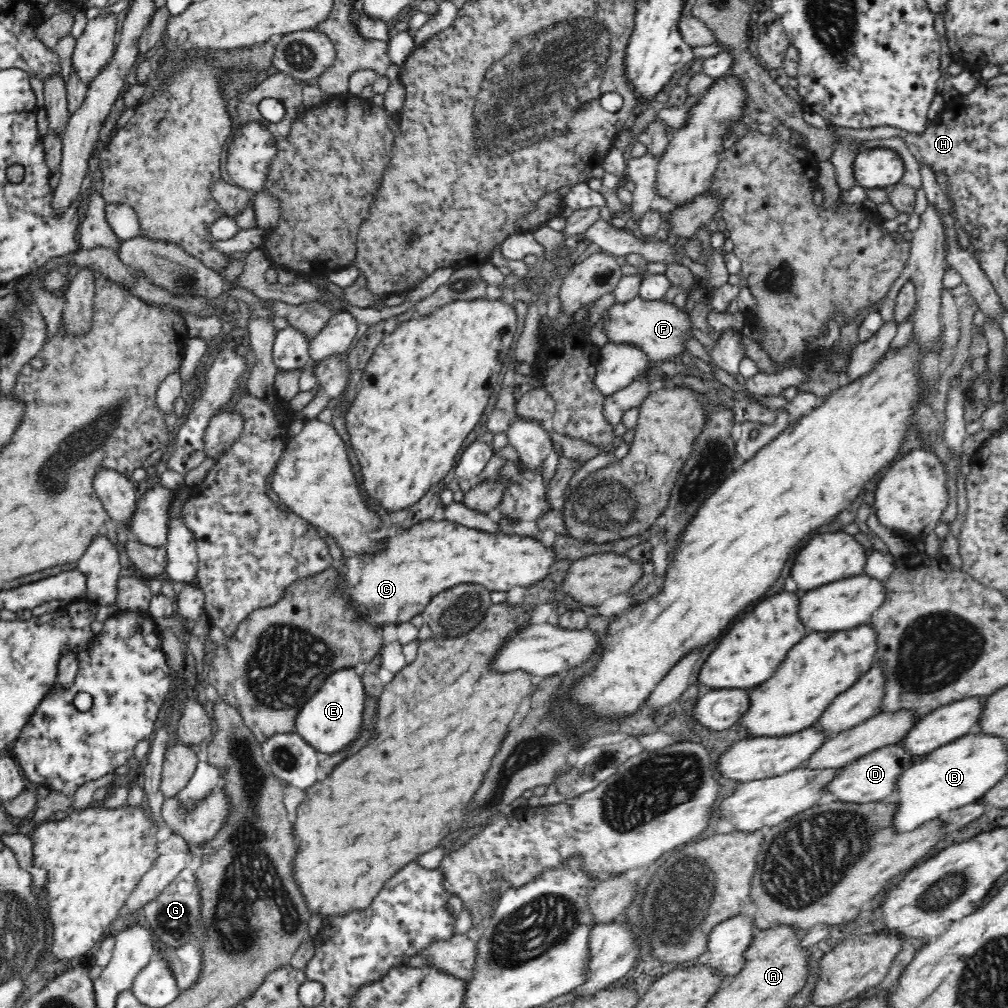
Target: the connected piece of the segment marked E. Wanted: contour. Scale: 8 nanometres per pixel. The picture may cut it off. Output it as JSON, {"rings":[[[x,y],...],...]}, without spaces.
{"rings":[[[342,668],[326,678],[318,692],[303,705],[296,716],[294,732],[298,733],[322,757],[340,752],[356,736],[362,724],[362,714],[367,708],[364,683],[353,669]]]}

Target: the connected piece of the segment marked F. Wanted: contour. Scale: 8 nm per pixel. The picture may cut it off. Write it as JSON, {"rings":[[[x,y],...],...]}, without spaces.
{"rings":[[[640,297],[629,302],[615,303],[605,308],[602,317],[602,331],[606,335],[606,342],[614,344],[628,344],[644,351],[651,362],[670,360],[684,352],[684,340],[690,338],[690,324],[686,311],[680,311],[672,304],[665,304],[661,300],[647,302]]]}

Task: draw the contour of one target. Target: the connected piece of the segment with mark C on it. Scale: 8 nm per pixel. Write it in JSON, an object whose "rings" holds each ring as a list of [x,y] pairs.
{"rings":[[[443,517],[439,520],[431,518],[409,527],[394,537],[384,538],[376,552],[345,553],[342,558],[335,560],[333,566],[338,571],[338,576],[334,578],[334,591],[354,611],[358,611],[360,619],[364,619],[370,627],[378,629],[388,624],[396,626],[421,615],[434,596],[457,584],[481,584],[491,592],[508,591],[513,586],[530,586],[548,574],[552,562],[554,549],[545,546],[541,540],[518,535],[502,535],[502,532],[492,535],[451,523]]]}

